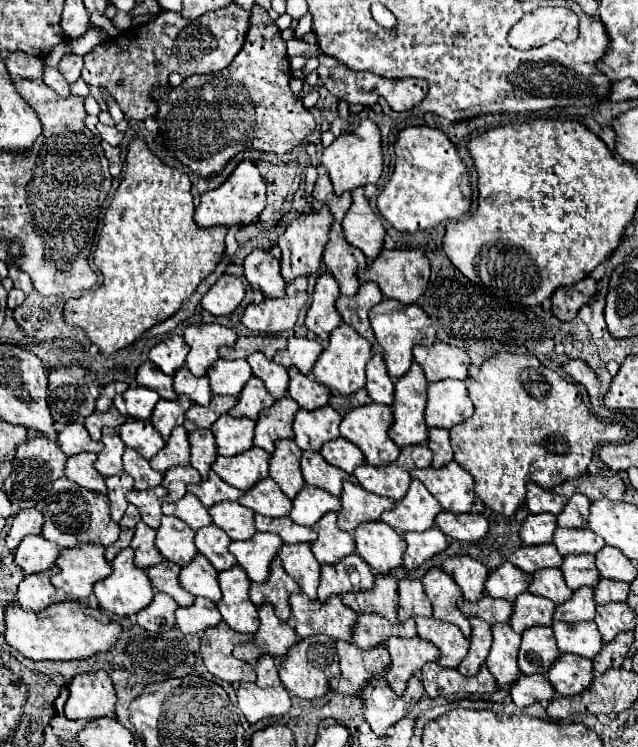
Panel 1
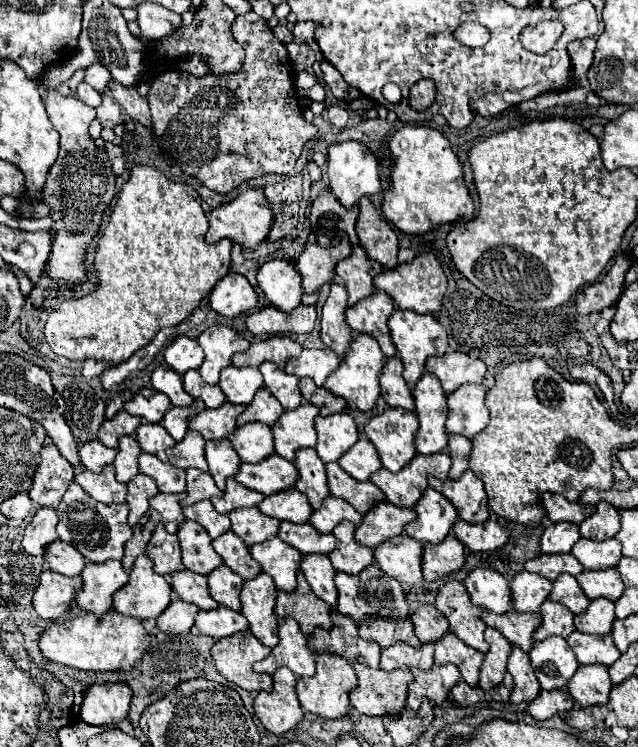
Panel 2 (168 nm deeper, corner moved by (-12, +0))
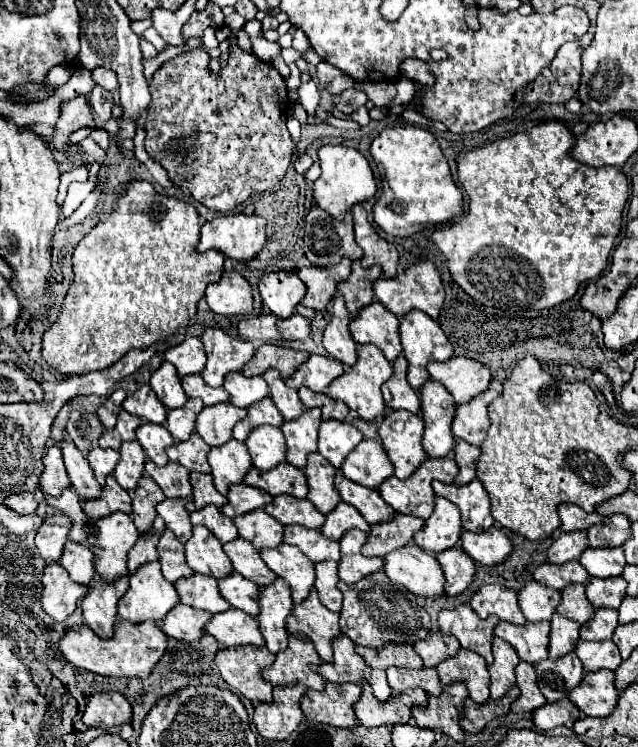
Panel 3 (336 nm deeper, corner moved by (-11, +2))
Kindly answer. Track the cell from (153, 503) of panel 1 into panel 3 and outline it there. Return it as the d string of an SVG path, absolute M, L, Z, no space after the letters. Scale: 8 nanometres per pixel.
M165 499L161 503L157 503L157 513L163 517L165 525L175 533L175 537L181 543L187 543L187 539L191 537L191 521L189 521L189 513L185 509L185 499Z

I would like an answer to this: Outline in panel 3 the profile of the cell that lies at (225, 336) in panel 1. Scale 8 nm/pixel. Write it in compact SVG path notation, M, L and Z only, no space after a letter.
M209 327L201 335L205 345L207 363L201 373L203 381L211 387L221 387L223 377L231 371L241 371L241 367L253 357L255 347L251 341L229 337L225 331Z

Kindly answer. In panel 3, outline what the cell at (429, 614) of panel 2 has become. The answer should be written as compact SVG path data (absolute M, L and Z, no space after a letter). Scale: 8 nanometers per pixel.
M435 631L435 633L429 633L429 637L425 641L417 641L413 645L413 649L421 655L425 667L435 667L443 659L457 653L459 641L453 635L443 635L439 631Z

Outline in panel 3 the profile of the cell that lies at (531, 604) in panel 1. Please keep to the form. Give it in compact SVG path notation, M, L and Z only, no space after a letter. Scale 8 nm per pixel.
M555 613L551 619L551 633L549 633L549 657L559 659L565 653L575 649L579 641L579 623Z

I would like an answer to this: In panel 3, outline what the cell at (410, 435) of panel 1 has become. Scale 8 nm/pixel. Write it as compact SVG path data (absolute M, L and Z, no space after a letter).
M429 379L419 389L421 415L425 421L423 449L429 457L445 457L451 453L455 439L451 433L451 419L455 413L455 401L451 393L437 381Z

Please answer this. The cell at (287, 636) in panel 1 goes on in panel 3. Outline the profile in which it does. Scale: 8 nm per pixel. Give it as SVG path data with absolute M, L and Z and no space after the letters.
M291 635L287 649L279 651L275 663L271 667L265 667L261 675L273 685L291 685L301 681L309 689L323 689L323 677L311 669L311 665L317 665L319 661L321 659L311 645L311 639Z

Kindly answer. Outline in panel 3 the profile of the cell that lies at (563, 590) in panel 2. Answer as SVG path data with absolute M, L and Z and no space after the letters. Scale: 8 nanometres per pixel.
M569 583L561 591L561 603L557 607L557 613L577 621L577 623L587 623L593 615L593 605L589 603L585 595L585 585L581 583Z

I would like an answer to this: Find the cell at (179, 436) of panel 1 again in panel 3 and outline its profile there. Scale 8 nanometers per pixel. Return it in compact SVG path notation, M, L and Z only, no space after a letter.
M193 433L187 441L175 443L167 449L169 461L181 463L183 467L187 467L189 471L201 471L201 473L209 473L211 467L207 463L207 453L209 453L209 445L201 439L199 433Z

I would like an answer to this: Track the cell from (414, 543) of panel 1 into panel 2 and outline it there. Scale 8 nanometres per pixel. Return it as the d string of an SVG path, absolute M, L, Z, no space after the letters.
M446 537L440 545L424 547L424 579L436 581L452 573L458 573L464 567L464 545L456 537Z

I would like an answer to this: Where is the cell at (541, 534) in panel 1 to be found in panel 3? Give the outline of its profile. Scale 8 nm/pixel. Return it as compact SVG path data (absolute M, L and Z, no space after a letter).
M571 531L561 533L553 545L547 549L547 559L551 563L567 563L571 559L579 559L579 555L587 547L587 533L585 531Z

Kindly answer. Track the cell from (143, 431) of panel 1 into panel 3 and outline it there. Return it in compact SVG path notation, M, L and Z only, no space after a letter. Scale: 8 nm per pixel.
M143 423L139 429L137 429L137 441L139 445L145 449L145 453L149 455L149 459L163 467L167 465L167 453L165 449L169 445L175 443L175 439L171 437L171 433L163 427L163 425L153 425L153 423Z

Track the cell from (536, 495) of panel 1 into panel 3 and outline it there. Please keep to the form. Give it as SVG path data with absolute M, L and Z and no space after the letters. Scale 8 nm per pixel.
M561 503L557 507L557 513L559 513L559 519L561 519L561 529L563 531L575 531L575 529L583 529L585 531L591 525L589 515L577 505Z

